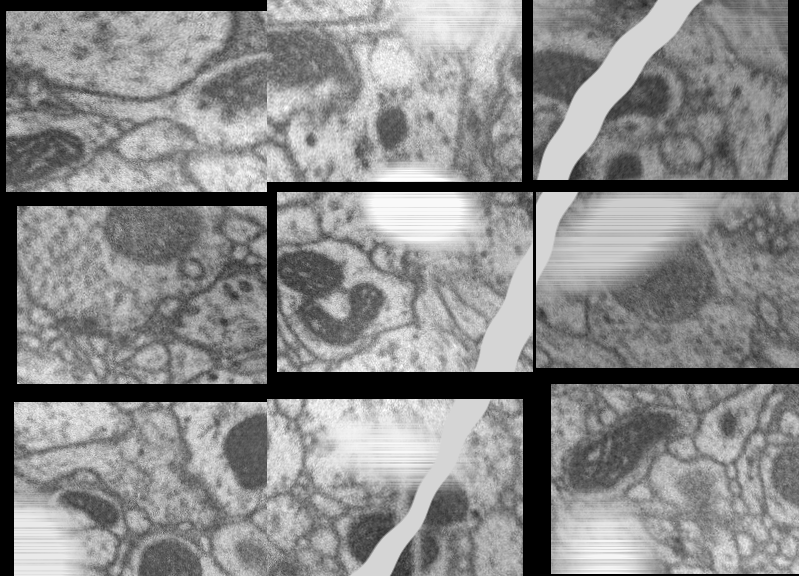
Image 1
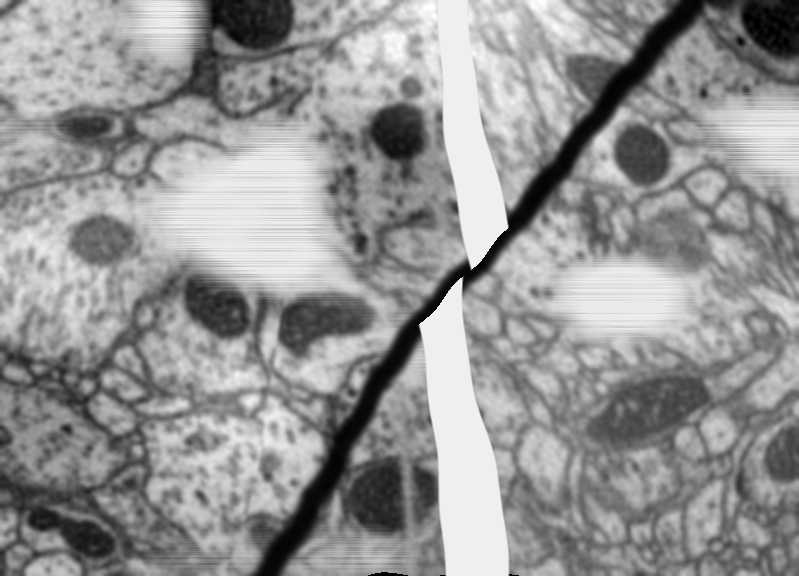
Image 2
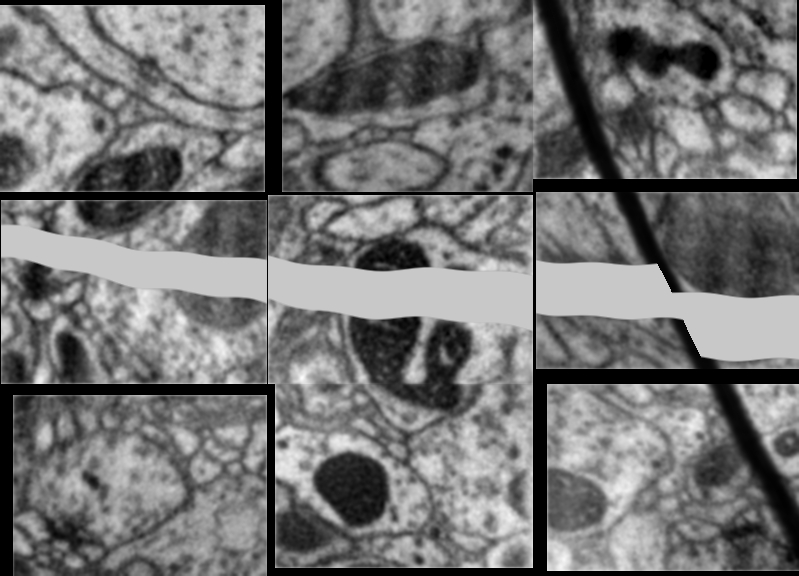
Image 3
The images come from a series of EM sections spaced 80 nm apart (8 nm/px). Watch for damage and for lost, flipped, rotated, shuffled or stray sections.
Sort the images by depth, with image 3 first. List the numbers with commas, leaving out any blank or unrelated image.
3, 1, 2

